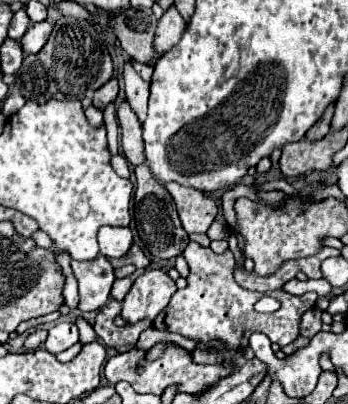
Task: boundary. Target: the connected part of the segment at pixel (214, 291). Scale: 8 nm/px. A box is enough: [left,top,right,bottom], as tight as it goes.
[153,243,317,367]

